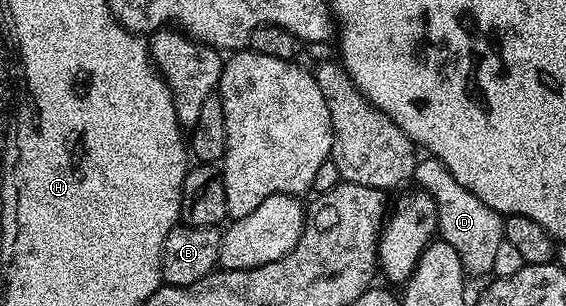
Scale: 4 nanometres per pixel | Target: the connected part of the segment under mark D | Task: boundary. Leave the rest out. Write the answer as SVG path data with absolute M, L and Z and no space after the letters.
M431 156L424 158L415 163L412 178L420 184L419 189L430 195L437 204L439 237L456 250L461 266L467 273L480 272L489 275L494 269L497 247L505 239L504 218L491 207L484 205L470 190L464 189L438 159Z

